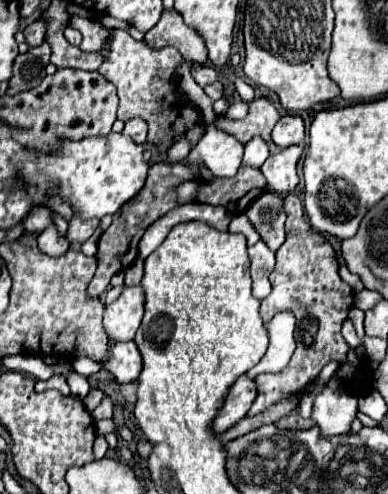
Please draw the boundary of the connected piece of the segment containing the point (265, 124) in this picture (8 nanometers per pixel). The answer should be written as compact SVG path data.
M258 96L258 98L254 98L249 104L249 112L246 118L241 120L228 120L224 116L216 116L214 124L216 124L218 130L236 136L242 144L246 144L254 136L260 136L268 144L270 154L274 154L280 148L272 142L270 132L272 132L272 128L276 126L278 120L280 120L280 112L276 110L274 104L268 98Z

